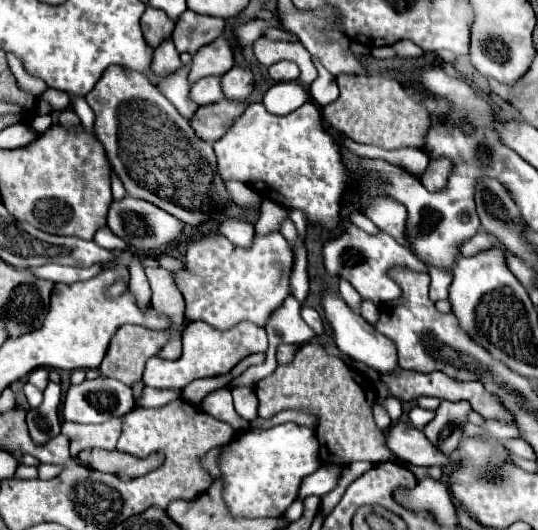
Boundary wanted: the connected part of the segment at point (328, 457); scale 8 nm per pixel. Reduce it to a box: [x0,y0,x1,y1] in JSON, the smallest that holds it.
[255,343,395,465]

